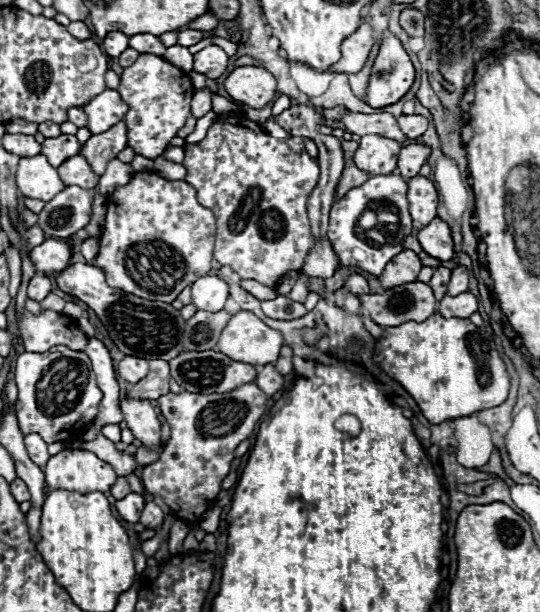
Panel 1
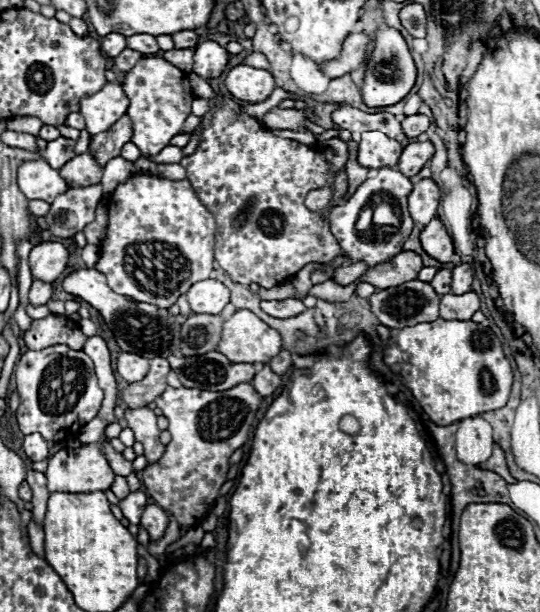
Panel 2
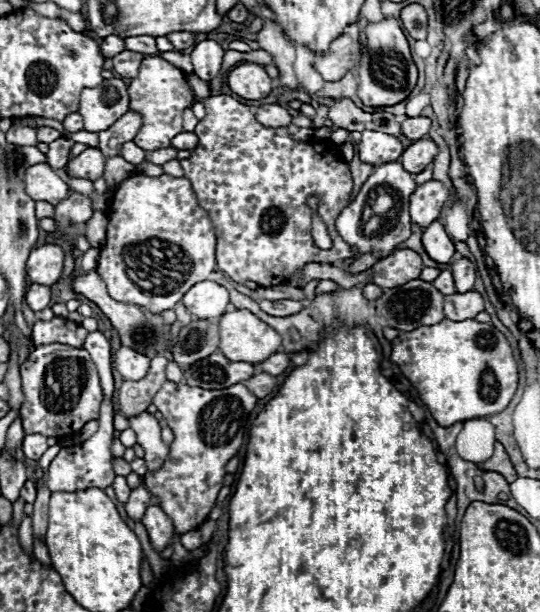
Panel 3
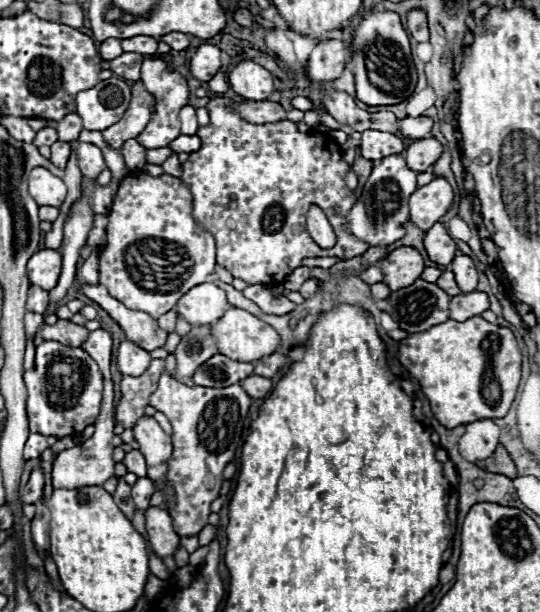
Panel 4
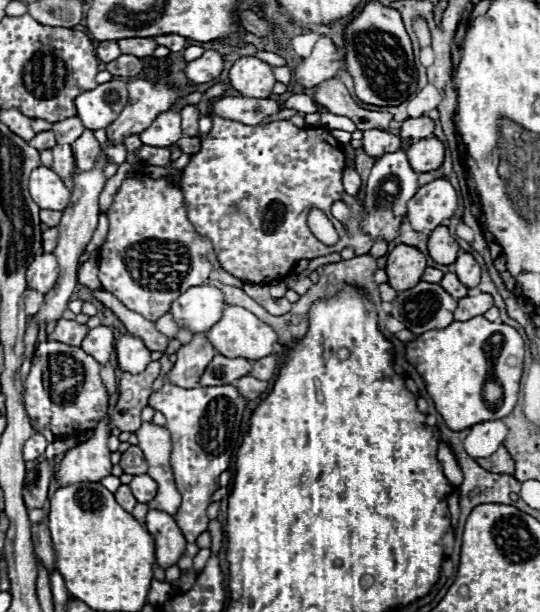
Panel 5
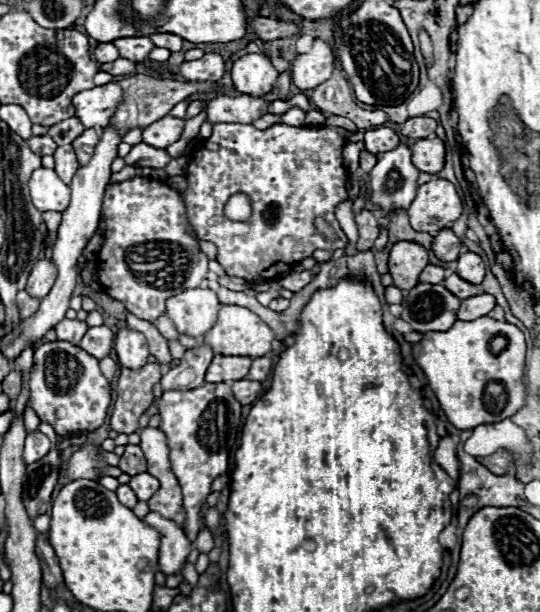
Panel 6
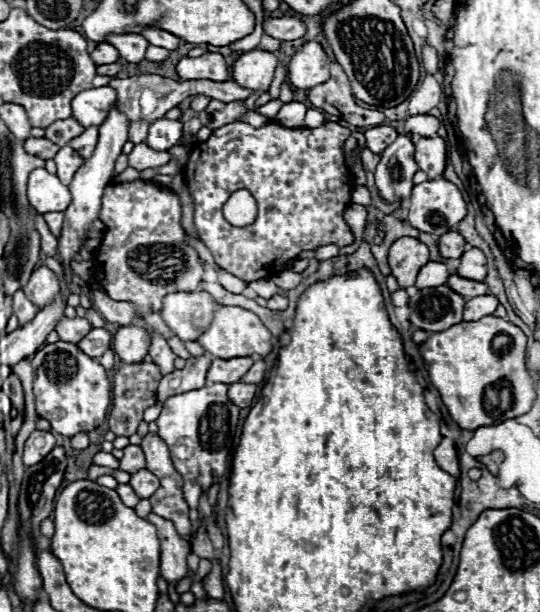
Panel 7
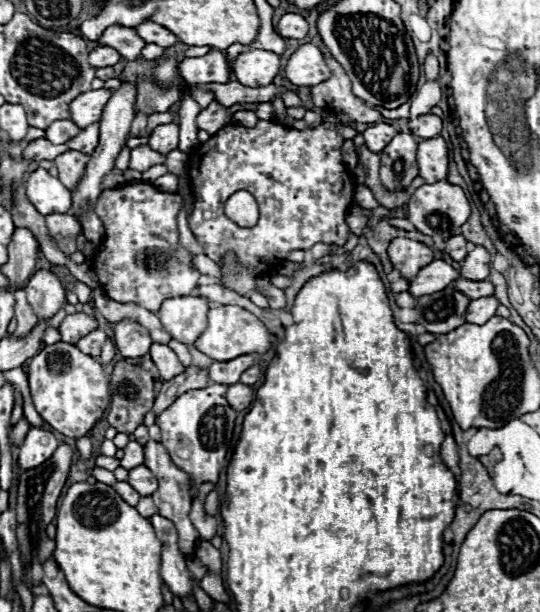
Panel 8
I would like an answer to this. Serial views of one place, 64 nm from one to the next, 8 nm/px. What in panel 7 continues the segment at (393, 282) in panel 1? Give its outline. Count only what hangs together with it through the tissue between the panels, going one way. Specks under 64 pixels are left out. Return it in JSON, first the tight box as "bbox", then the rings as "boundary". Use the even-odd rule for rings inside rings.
{"bbox":[390,238,430,288],"boundary":[[[398,238],[390,246],[390,268],[392,276],[396,276],[400,288],[414,286],[414,280],[422,268],[422,264],[430,262],[428,246],[418,242],[416,238]]]}

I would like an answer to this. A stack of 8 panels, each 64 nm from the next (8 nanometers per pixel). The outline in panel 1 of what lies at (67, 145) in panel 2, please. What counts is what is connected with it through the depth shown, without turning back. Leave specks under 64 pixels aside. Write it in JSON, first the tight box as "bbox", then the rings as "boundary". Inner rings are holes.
{"bbox":[42,134,82,168],"boundary":[[[62,134],[58,138],[46,138],[42,142],[42,154],[56,168],[58,168],[58,164],[66,162],[70,156],[80,154],[80,148],[82,148],[82,144],[78,142],[78,138],[76,136],[68,136],[68,134]]]}

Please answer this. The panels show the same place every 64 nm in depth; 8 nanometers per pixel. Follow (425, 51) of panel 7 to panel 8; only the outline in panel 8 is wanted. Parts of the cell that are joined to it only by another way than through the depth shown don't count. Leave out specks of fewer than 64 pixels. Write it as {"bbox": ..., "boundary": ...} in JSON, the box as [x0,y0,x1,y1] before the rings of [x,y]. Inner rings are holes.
{"bbox":[424,52,438,80],"boundary":[[[428,52],[428,56],[426,56],[424,72],[426,72],[428,80],[436,80],[436,76],[438,76],[438,60],[436,60],[436,56],[432,52]]]}

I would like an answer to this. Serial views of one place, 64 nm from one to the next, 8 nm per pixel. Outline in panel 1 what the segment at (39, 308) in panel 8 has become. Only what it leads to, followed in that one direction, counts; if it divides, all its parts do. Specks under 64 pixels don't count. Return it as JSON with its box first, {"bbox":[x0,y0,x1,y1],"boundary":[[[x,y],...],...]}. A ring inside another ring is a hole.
{"bbox":[32,238,72,274],"boundary":[[[46,238],[40,246],[32,250],[32,262],[36,266],[36,272],[50,274],[50,272],[60,272],[68,266],[72,258],[72,246],[66,240],[54,240]]]}

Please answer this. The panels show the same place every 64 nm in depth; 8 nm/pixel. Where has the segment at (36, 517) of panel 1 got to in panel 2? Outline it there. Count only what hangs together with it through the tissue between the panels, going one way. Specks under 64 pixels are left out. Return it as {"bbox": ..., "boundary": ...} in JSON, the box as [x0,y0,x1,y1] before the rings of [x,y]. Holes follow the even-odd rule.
{"bbox":[28,518,44,556],"boundary":[[[34,518],[28,522],[28,536],[30,536],[32,550],[38,556],[44,556],[44,532],[42,532],[42,528],[38,526],[38,522]]]}

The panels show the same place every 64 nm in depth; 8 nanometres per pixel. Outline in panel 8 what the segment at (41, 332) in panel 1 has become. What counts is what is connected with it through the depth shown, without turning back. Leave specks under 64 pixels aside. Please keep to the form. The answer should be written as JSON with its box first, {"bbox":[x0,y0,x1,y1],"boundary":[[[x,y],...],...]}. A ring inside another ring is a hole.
{"bbox":[58,312,98,344],"boundary":[[[76,312],[72,316],[66,316],[58,328],[60,336],[62,336],[62,342],[68,342],[68,344],[76,344],[82,336],[86,336],[88,332],[96,330],[98,324],[94,318],[82,314],[82,312]]]}

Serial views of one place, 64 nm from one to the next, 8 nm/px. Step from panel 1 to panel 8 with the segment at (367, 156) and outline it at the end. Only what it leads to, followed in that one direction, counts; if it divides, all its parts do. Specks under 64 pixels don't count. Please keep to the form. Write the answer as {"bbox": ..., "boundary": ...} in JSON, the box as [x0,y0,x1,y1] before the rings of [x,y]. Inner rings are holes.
{"bbox":[362,122,398,154],"boundary":[[[378,122],[378,124],[374,124],[374,126],[370,126],[370,128],[366,128],[362,132],[368,150],[372,150],[376,154],[382,152],[386,148],[386,144],[390,144],[390,140],[396,134],[398,134],[398,130],[394,126],[390,126],[390,124],[384,124],[384,122]]]}

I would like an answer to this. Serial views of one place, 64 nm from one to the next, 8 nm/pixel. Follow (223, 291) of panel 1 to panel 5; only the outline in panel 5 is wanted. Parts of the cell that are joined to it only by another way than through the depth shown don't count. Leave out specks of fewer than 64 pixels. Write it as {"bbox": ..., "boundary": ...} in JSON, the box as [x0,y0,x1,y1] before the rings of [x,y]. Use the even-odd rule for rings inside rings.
{"bbox":[170,286,226,332],"boundary":[[[194,286],[172,302],[170,312],[174,314],[180,328],[206,332],[210,330],[210,324],[216,324],[220,320],[222,308],[226,308],[226,302],[218,288]]]}

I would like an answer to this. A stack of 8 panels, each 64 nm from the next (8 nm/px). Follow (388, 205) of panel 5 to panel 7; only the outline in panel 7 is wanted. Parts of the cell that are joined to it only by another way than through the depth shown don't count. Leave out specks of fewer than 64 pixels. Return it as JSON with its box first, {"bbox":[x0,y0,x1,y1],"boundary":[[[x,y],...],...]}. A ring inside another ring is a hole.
{"bbox":[374,134,418,202],"boundary":[[[400,134],[394,144],[390,144],[382,154],[374,172],[374,182],[378,194],[386,202],[410,200],[414,188],[412,178],[418,172],[414,162],[414,144],[410,136]]]}

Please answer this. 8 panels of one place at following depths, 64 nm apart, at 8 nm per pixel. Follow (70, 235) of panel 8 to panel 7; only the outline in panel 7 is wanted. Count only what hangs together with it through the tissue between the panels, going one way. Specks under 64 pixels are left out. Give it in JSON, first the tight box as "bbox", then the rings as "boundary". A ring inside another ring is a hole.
{"bbox":[42,212,64,236],"boundary":[[[46,212],[46,214],[42,214],[42,216],[44,216],[44,220],[48,222],[50,232],[52,232],[54,236],[60,236],[60,230],[62,230],[62,224],[64,224],[64,214],[62,214],[62,212]]]}

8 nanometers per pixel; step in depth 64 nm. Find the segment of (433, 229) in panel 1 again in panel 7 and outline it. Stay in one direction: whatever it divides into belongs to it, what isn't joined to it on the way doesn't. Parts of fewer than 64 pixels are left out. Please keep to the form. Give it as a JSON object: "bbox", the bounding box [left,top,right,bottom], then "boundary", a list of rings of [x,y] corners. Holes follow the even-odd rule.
{"bbox":[438,232,464,258],"boundary":[[[446,232],[440,236],[438,240],[438,250],[442,254],[442,258],[460,258],[464,254],[464,238],[458,232]]]}

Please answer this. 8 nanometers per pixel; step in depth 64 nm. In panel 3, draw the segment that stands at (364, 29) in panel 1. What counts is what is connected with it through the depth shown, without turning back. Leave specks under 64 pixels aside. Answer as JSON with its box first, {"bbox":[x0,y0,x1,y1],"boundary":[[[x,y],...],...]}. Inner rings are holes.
{"bbox":[314,36,362,82],"boundary":[[[340,36],[338,40],[332,42],[328,54],[314,58],[314,68],[322,74],[324,80],[336,82],[348,72],[350,62],[354,62],[354,58],[358,56],[360,46],[362,46],[360,40],[354,40],[350,36]]]}

